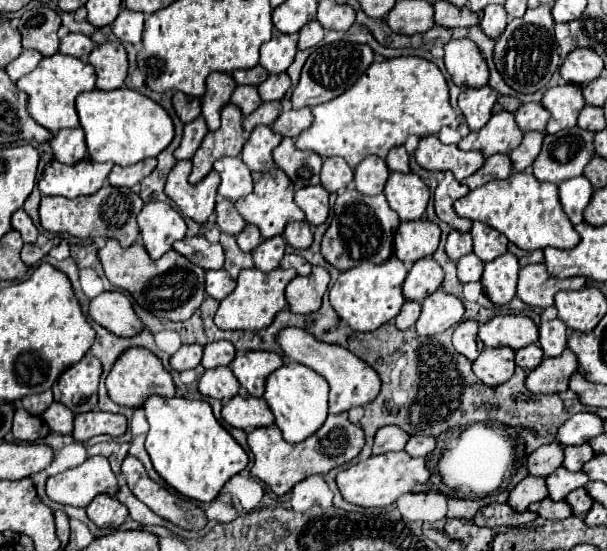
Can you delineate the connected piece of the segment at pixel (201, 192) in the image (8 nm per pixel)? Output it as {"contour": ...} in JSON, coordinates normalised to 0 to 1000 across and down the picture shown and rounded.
{"contour":[[[293,292],[273,321],[270,350],[297,376],[297,383],[306,394],[313,394],[326,405],[339,405],[356,372],[362,318],[356,310],[346,310],[343,321],[336,321],[329,332],[316,336],[310,328],[313,307],[316,307],[313,292]]]}

